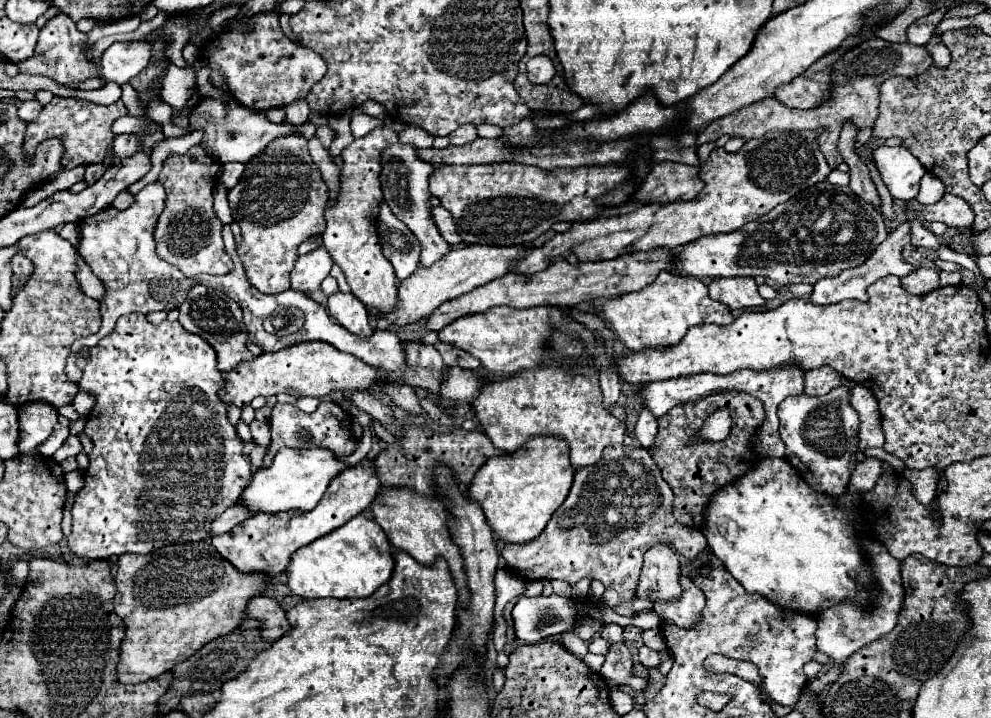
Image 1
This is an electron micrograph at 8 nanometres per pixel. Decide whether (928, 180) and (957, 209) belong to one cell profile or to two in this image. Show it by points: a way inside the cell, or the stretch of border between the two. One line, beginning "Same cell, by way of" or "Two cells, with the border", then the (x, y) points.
Two cells, with the border (919, 206), (935, 204), (945, 193)

